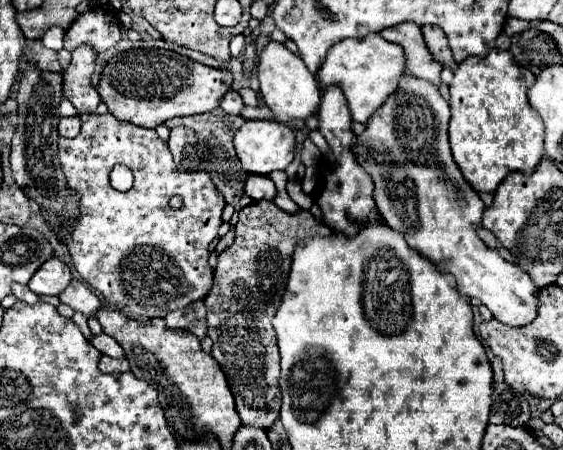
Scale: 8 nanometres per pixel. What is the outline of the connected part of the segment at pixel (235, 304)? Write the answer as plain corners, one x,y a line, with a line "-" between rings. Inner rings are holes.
259,201
239,211
235,241
217,257
215,283
205,297
209,311
207,335
213,339
211,355
221,365
241,421
247,427
267,431
279,419
279,349
271,321
285,293
297,241
315,235
325,237
333,235
333,231
317,223
309,211
285,213
273,201

